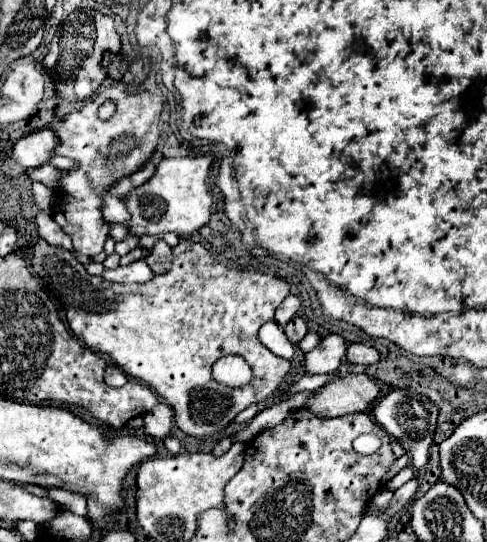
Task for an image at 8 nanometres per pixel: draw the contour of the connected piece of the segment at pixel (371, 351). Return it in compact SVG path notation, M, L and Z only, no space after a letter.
M352 343L348 345L348 351L346 351L346 359L350 363L362 363L362 365L372 365L372 363L378 363L378 351L374 347L368 347L364 343Z

